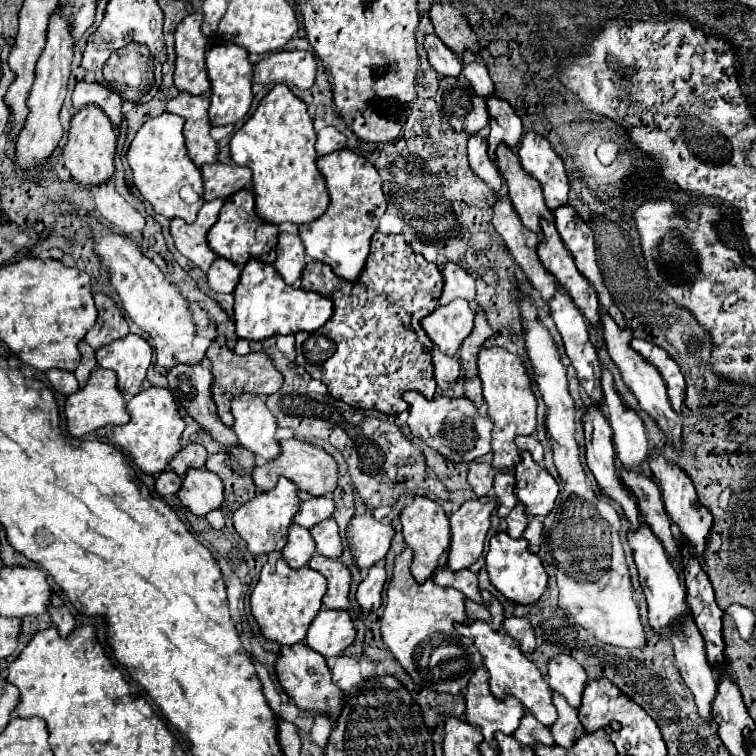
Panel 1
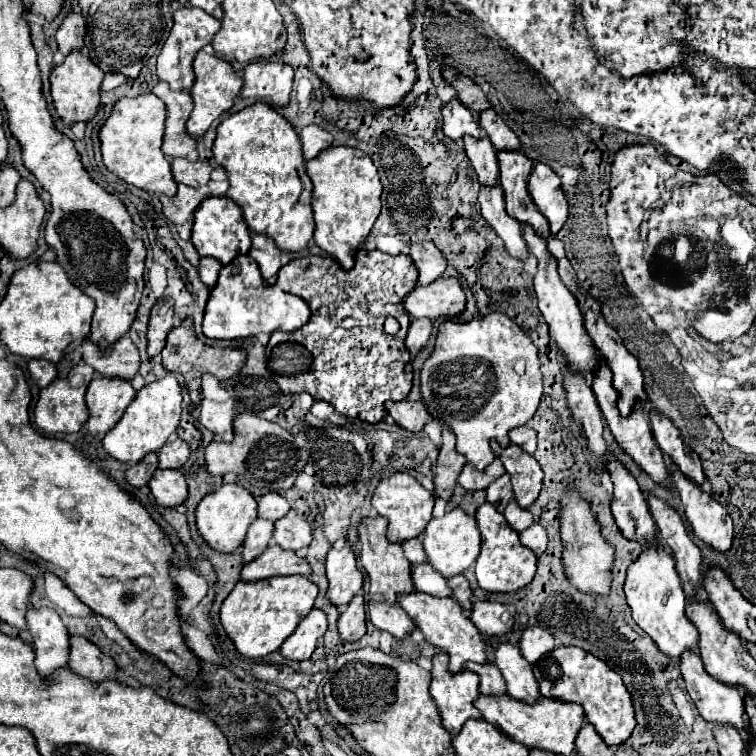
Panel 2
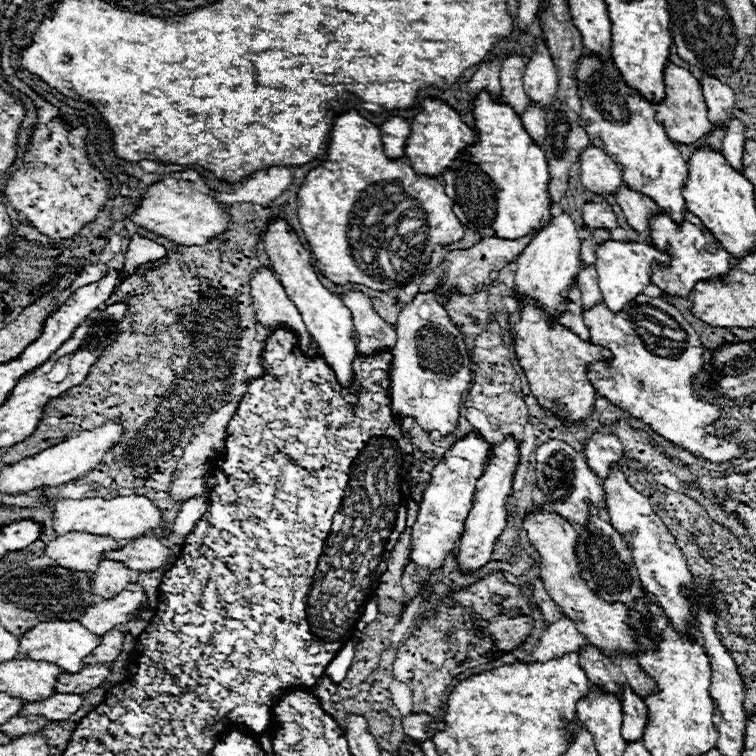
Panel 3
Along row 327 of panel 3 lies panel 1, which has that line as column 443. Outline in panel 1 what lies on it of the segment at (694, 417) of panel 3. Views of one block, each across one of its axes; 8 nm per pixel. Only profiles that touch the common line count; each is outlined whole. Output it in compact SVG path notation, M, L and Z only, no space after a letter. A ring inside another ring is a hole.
M404 548L394 560L394 574L392 574L392 580L388 582L388 588L386 588L388 602L384 608L382 628L380 628L384 646L394 654L394 658L402 664L402 668L410 674L410 678L414 682L424 684L436 692L458 694L466 688L472 672L482 664L482 658L476 652L472 640L462 638L454 630L454 622L468 622L468 618L464 614L464 596L460 592L456 592L454 588L440 588L432 580L418 584L410 574L410 562L412 562L412 550L410 548Z

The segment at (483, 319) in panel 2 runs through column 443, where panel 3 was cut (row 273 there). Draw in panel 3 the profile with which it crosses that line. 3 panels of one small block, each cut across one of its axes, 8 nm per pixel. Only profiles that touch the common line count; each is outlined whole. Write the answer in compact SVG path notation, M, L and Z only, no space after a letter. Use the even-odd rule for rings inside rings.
M356 110L334 116L326 160L306 174L298 190L298 220L326 278L336 284L356 282L374 290L412 282L424 272L422 266L430 262L436 244L456 242L464 236L464 226L454 216L442 182L416 174L406 158L388 158L378 126ZM366 188L368 194L364 194ZM368 236L374 240L366 240ZM396 236L406 236L406 240L390 240ZM382 250L400 254L400 260L406 260L400 264L404 270L382 268L376 260Z

